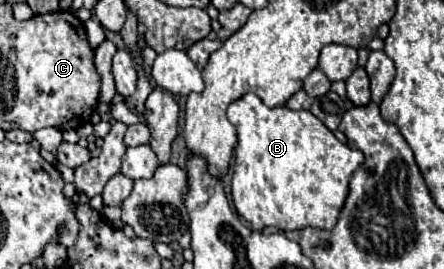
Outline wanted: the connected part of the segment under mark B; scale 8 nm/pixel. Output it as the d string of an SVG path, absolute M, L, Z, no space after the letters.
M246 93L228 107L228 121L238 131L238 145L232 173L232 199L240 217L244 217L252 229L276 227L280 231L294 231L302 227L332 229L338 213L348 195L350 175L362 165L364 155L356 149L340 143L334 133L320 123L310 111L292 111L288 107L268 107L264 101Z

